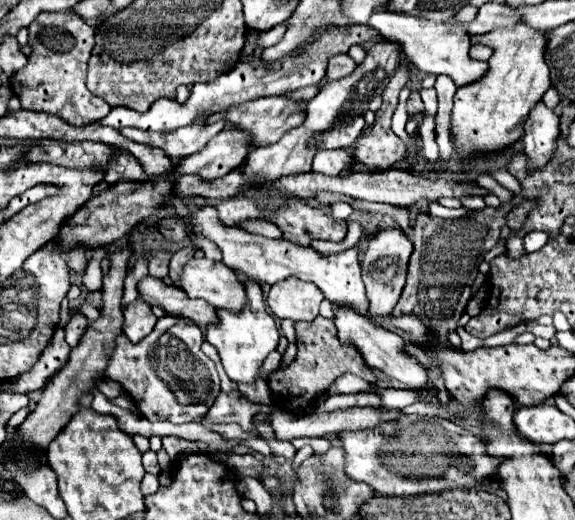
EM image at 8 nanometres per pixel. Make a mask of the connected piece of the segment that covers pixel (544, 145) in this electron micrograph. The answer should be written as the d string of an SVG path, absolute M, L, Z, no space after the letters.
M543 102L533 108L529 120L525 122L525 156L531 170L545 168L549 160L557 152L557 136L559 136L559 116L549 110Z

